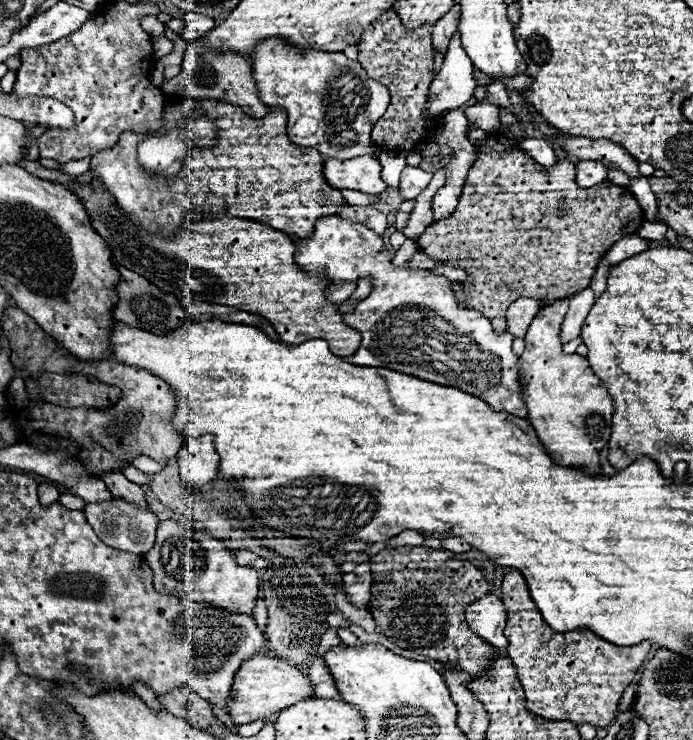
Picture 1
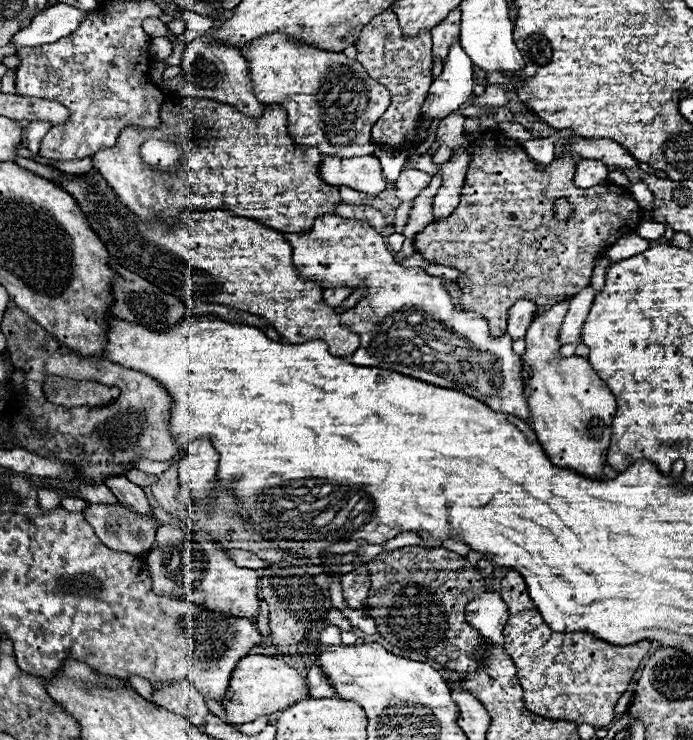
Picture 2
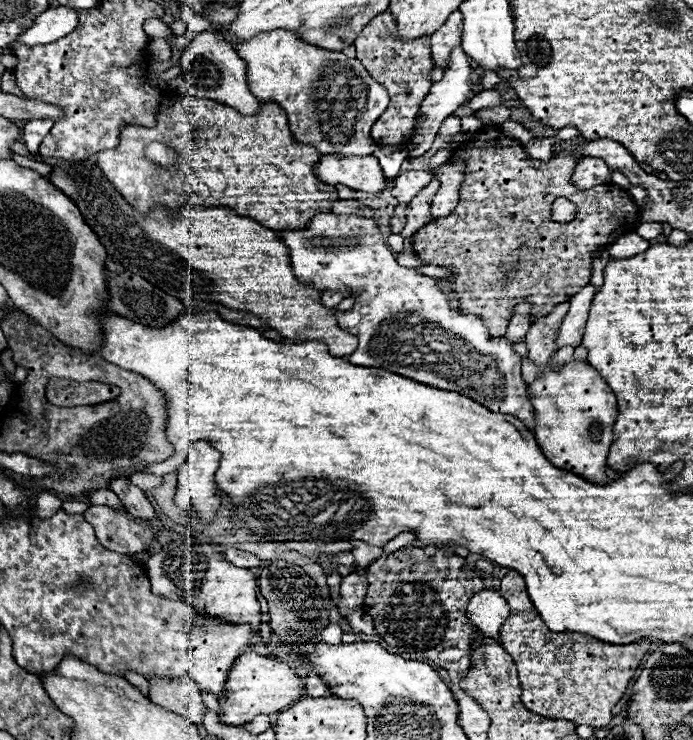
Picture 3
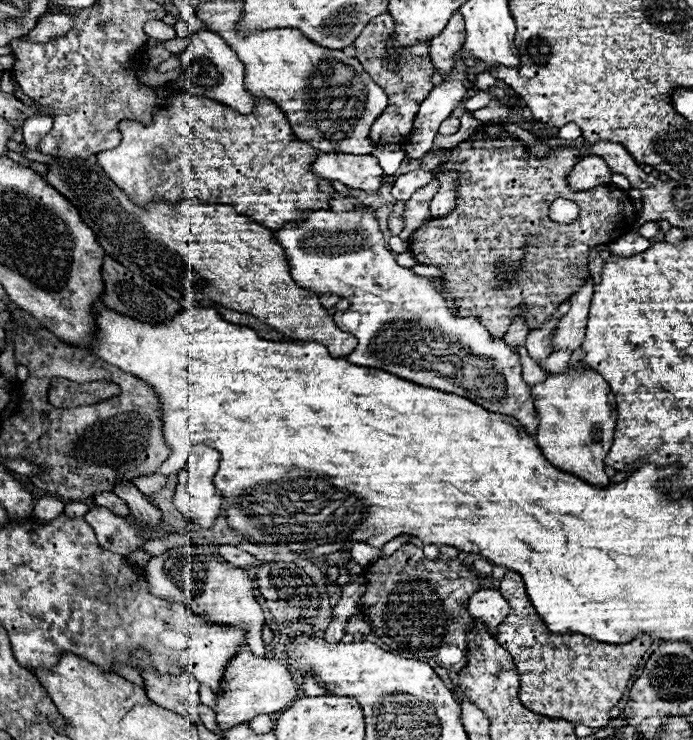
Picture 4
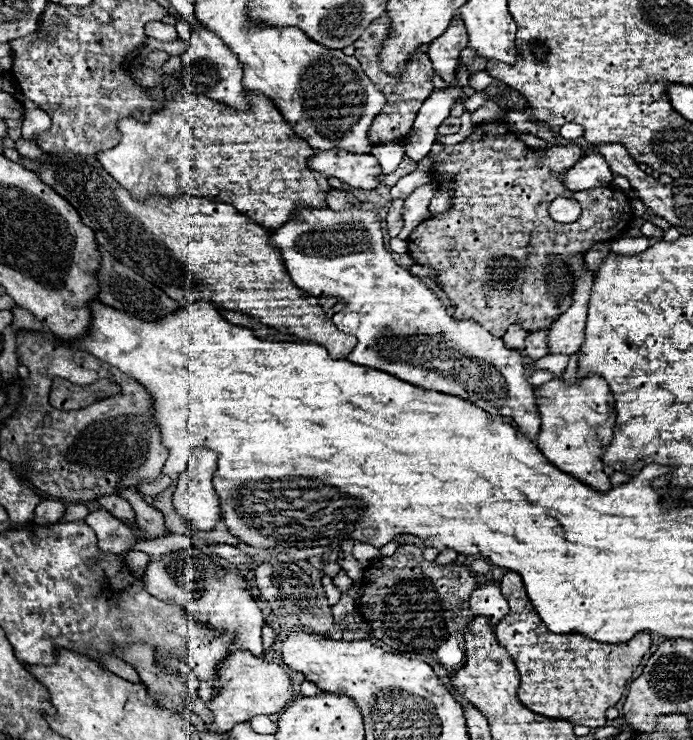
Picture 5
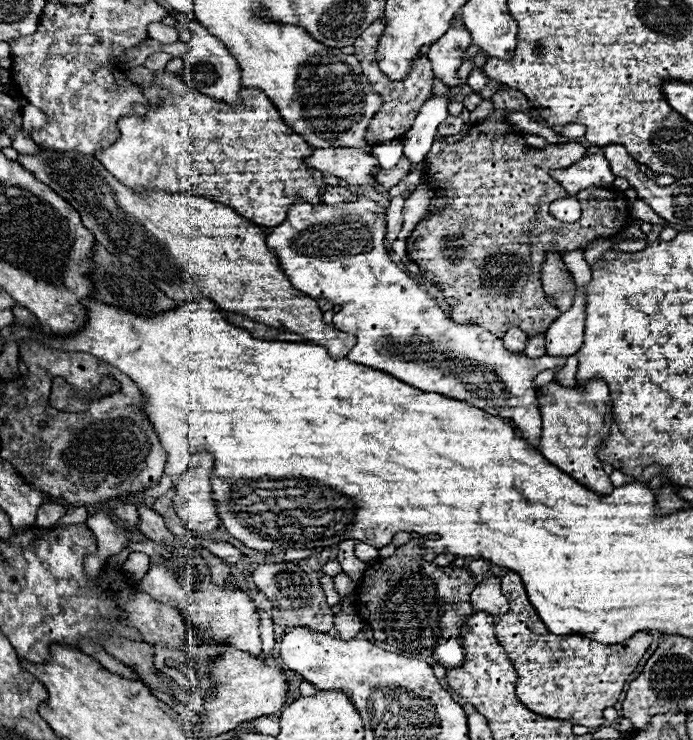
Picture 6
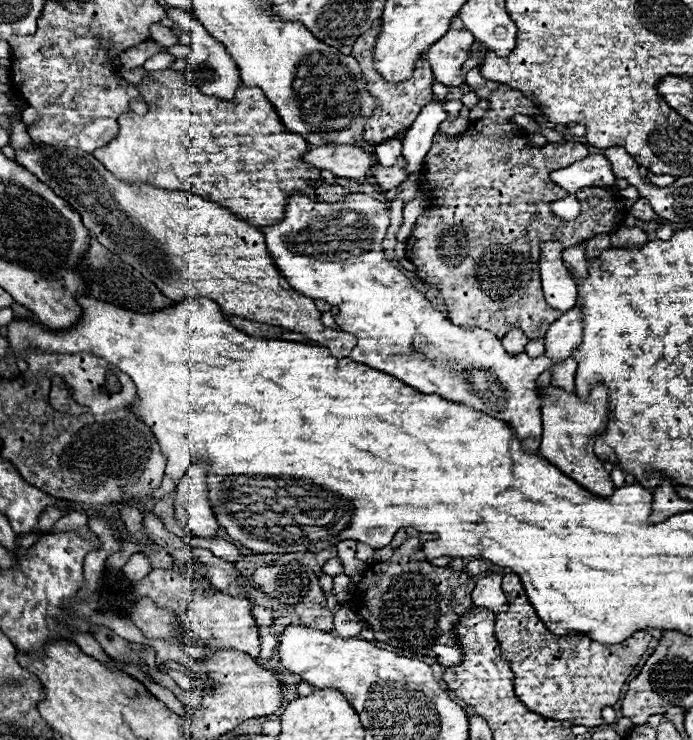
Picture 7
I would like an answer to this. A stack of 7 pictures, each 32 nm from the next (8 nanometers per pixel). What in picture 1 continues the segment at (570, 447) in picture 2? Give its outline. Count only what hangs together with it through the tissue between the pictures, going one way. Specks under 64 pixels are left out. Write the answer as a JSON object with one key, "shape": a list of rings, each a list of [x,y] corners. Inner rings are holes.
{"shape":[[[558,300],[542,308],[532,320],[526,340],[526,350],[520,356],[520,380],[524,386],[524,400],[528,420],[538,432],[546,452],[556,464],[580,468],[590,474],[602,474],[600,452],[610,440],[610,420],[614,414],[614,400],[604,382],[594,374],[584,356],[564,356],[560,342],[560,324],[568,312],[568,300]]]}

